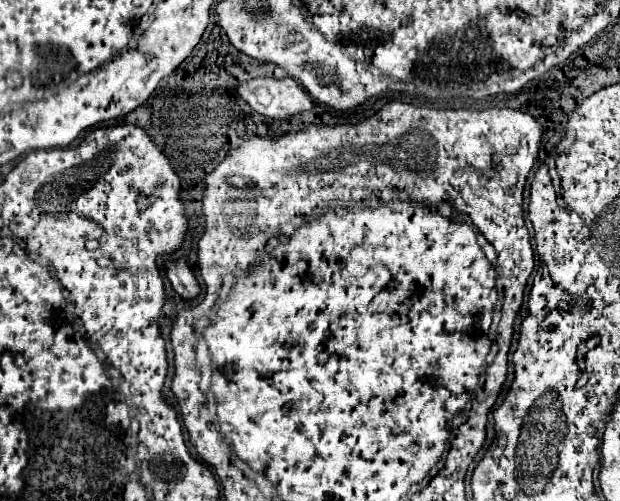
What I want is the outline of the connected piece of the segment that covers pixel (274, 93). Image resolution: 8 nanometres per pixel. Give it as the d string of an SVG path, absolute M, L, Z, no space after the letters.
M256 77L236 87L236 93L260 115L288 119L300 111L312 109L310 95L292 77Z

